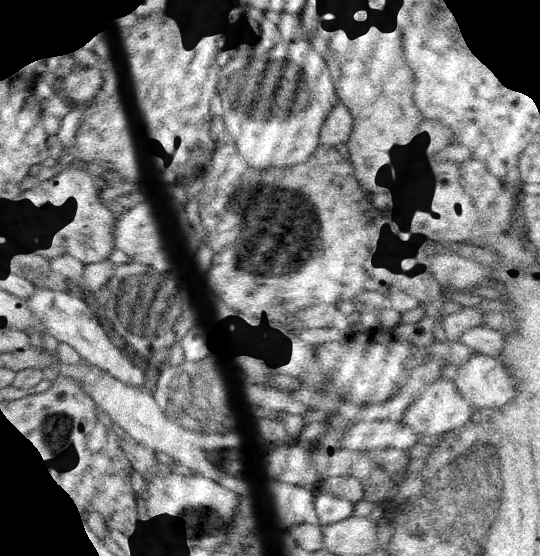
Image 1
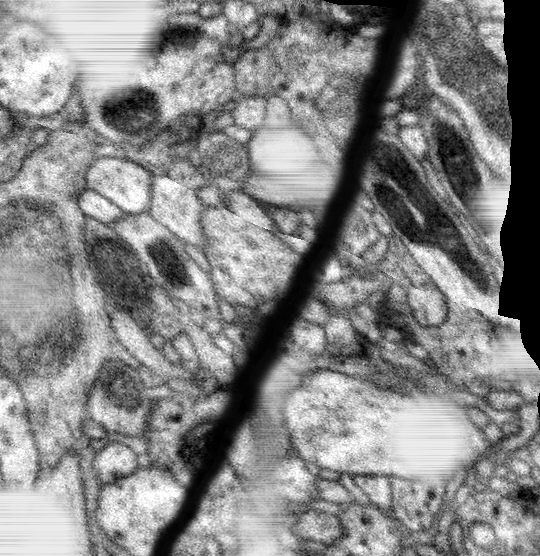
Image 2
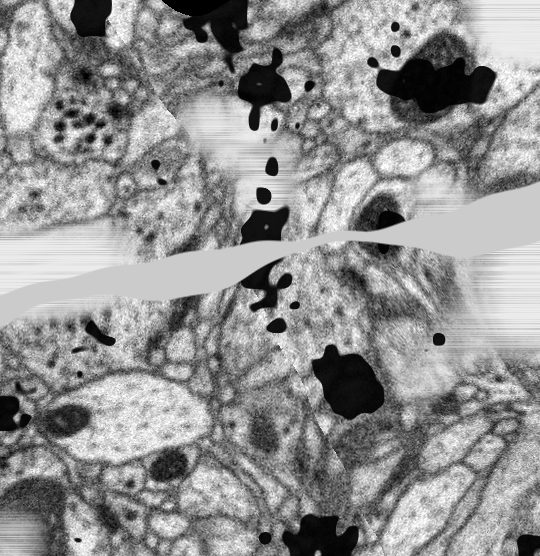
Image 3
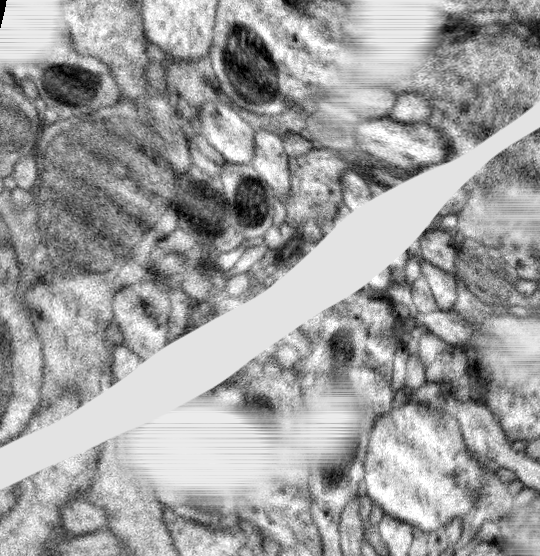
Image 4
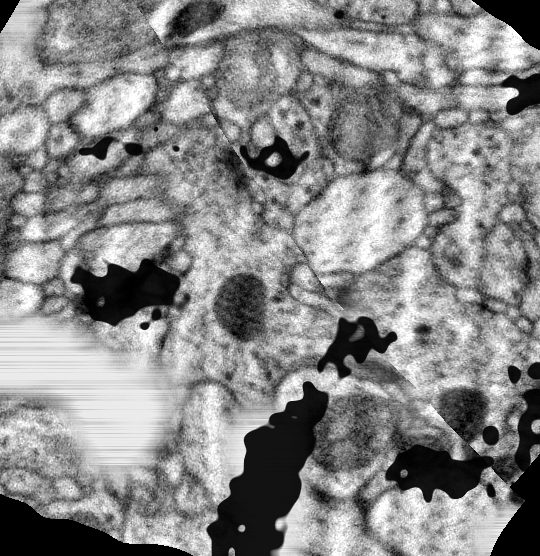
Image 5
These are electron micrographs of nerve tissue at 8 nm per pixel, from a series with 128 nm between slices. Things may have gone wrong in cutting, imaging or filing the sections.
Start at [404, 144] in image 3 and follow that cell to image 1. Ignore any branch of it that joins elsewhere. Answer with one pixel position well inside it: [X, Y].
[481, 382]

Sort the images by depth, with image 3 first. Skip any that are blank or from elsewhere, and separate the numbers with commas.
3, 4, 2, 1, 5

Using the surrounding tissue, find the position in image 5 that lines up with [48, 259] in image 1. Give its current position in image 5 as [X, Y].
[471, 113]

